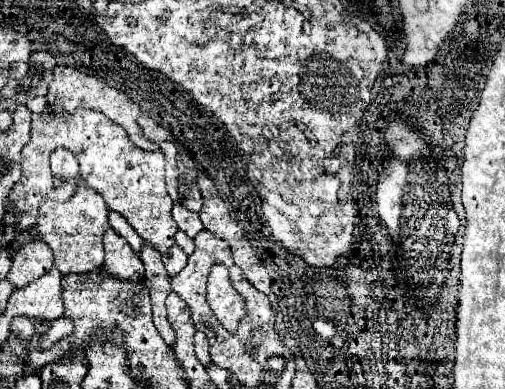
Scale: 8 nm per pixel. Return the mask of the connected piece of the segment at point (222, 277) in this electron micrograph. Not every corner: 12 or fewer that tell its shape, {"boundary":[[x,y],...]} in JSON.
{"boundary":[[213,266],[207,302],[217,320],[235,332],[245,316],[225,266]]}

